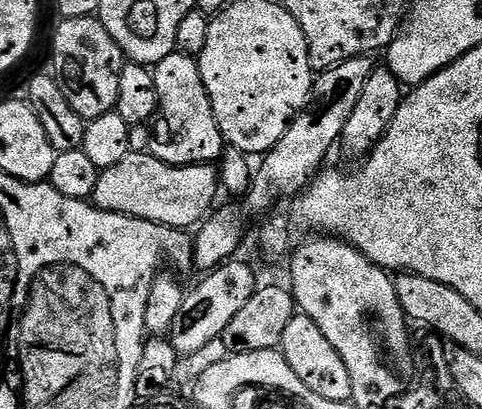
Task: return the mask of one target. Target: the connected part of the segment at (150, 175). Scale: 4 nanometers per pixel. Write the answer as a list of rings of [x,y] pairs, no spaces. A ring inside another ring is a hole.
[[[130,151],[123,160],[115,163],[115,167],[100,170],[91,201],[103,211],[189,231],[200,226],[206,214],[218,204],[217,191],[219,193],[216,164],[168,165],[152,152]]]

